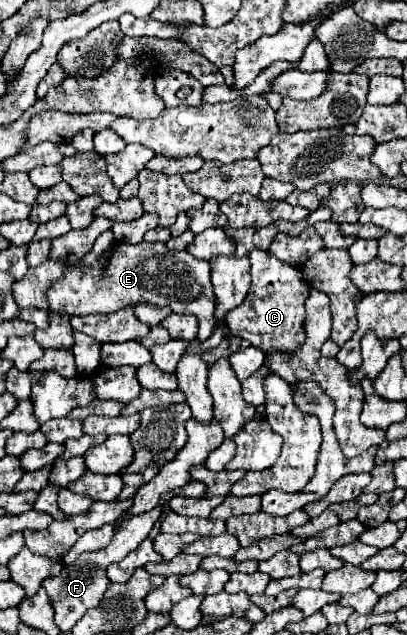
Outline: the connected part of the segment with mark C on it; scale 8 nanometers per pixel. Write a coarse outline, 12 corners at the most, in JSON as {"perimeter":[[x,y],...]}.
{"perimeter":[[249,253],[253,283],[227,315],[265,353],[305,341],[311,289],[297,267]]}

